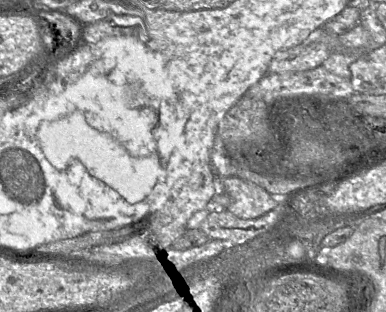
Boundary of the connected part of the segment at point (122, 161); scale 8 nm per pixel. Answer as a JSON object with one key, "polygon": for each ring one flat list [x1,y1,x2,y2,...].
{"polygon":[[78,111,43,122,37,137,43,154,57,170,65,171,73,160,78,160,88,174,107,184,130,204,145,200,161,177,158,167,136,163,112,136,91,128,84,115]]}

